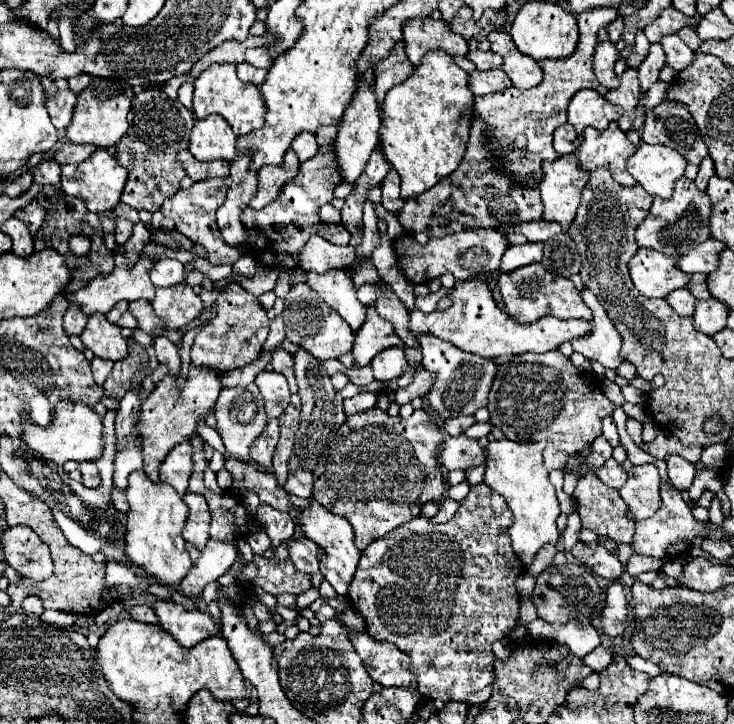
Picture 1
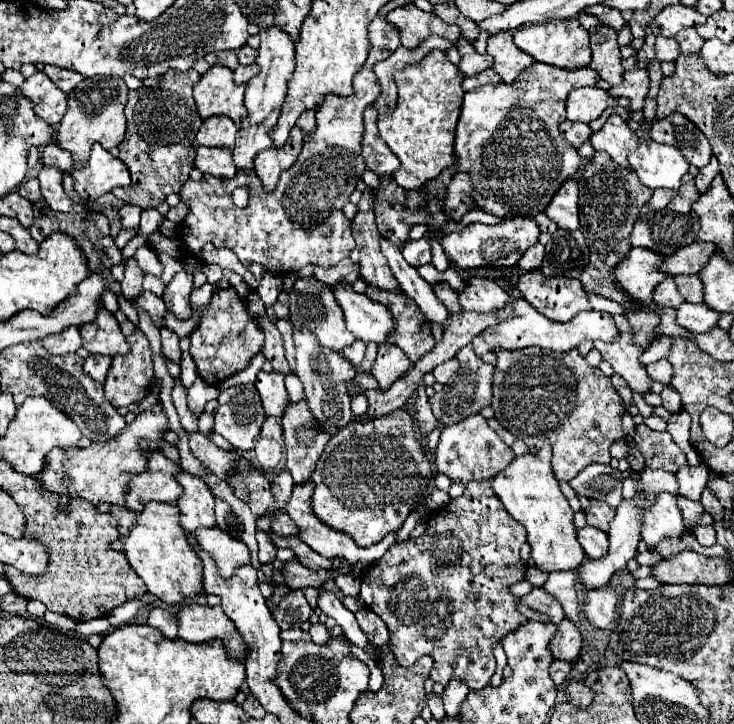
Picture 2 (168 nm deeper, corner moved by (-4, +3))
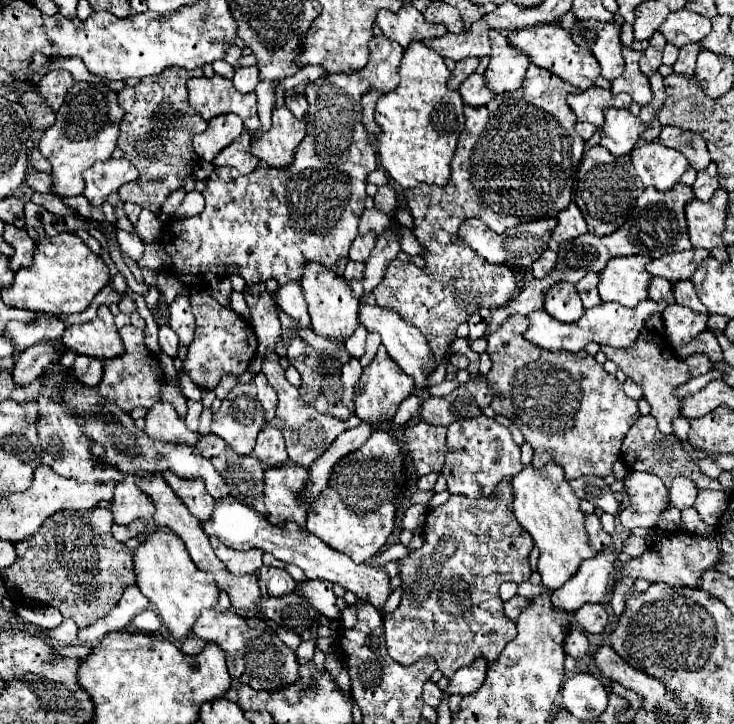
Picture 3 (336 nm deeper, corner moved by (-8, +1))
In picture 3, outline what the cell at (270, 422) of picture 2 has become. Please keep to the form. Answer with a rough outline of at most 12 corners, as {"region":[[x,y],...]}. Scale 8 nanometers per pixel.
{"region":[[278,427],[258,433],[254,457],[266,467],[288,459]]}

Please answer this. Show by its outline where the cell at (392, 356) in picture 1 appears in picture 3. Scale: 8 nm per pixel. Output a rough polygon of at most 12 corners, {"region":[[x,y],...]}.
{"region":[[384,347],[364,369],[354,397],[368,421],[394,417],[414,379]]}

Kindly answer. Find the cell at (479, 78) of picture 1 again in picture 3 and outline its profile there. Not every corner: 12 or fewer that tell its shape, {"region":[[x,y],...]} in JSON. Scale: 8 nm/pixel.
{"region":[[480,73],[460,85],[466,105],[486,105],[494,99]]}

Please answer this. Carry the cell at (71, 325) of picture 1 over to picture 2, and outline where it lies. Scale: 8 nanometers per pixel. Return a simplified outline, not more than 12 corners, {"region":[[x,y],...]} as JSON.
{"region":[[78,327],[40,339],[52,355],[74,353],[82,345]]}

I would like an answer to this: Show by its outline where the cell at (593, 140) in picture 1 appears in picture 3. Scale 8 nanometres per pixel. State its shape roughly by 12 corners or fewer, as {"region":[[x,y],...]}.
{"region":[[610,109],[600,145],[630,155],[644,123],[628,109]]}

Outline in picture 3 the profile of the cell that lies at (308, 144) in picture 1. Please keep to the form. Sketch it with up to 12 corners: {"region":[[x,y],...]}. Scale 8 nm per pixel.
{"region":[[302,93],[286,97],[286,107],[302,121],[308,101]]}

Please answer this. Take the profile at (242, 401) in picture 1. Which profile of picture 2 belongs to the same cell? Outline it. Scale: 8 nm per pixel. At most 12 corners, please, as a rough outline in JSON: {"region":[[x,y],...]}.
{"region":[[254,383],[224,389],[214,431],[250,451],[264,423]]}

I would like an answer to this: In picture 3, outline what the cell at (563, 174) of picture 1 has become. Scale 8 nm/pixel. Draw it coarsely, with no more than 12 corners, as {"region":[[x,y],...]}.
{"region":[[576,203],[558,211],[552,239],[568,241],[588,233]]}

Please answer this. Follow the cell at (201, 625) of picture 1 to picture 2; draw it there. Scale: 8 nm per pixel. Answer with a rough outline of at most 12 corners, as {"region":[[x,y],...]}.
{"region":[[182,605],[178,637],[220,639],[244,663],[244,639],[220,605]]}

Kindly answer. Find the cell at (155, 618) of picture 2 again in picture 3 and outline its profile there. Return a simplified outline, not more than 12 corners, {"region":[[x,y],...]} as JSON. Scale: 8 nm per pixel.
{"region":[[188,633],[180,651],[186,655],[200,653],[206,641],[200,641],[194,633]]}

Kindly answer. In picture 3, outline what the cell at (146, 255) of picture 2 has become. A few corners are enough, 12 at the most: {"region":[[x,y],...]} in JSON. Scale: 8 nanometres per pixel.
{"region":[[118,231],[116,239],[122,253],[140,261],[144,243],[134,233]]}

